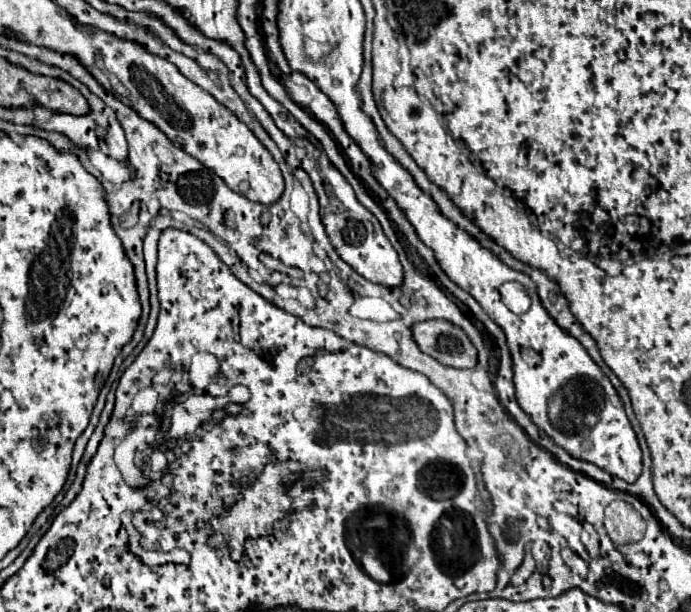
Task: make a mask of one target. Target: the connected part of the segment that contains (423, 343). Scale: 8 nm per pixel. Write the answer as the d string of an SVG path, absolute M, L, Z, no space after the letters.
M433 319L413 325L413 337L419 343L419 349L439 363L471 369L477 365L477 349L465 331L445 319Z

